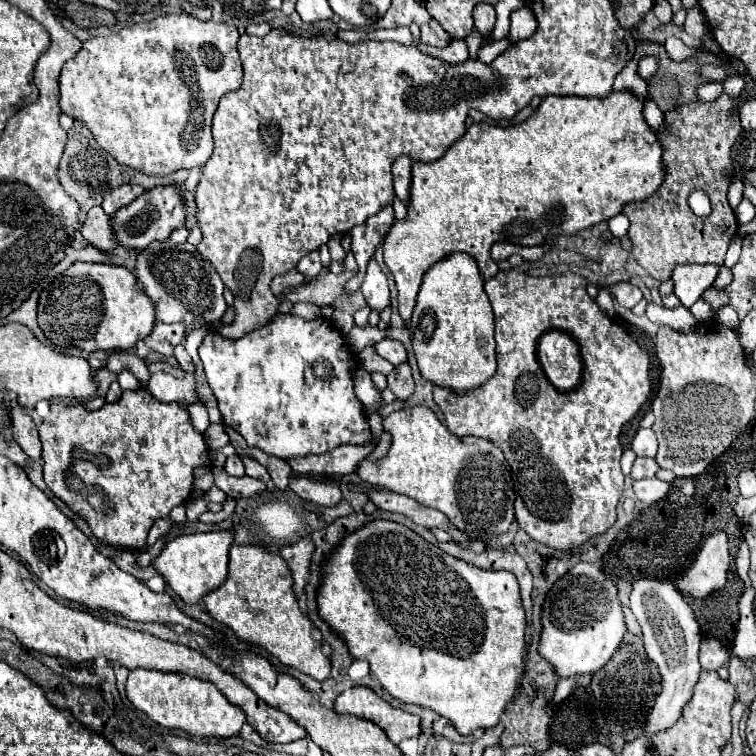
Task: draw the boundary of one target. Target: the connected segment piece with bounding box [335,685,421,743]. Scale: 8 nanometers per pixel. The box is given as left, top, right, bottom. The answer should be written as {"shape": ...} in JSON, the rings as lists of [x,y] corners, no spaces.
{"shape":[[[361,685],[343,691],[335,699],[335,713],[351,713],[371,719],[389,735],[393,743],[401,743],[403,739],[417,737],[421,733],[417,715],[391,707],[387,701],[379,699],[375,691]]]}

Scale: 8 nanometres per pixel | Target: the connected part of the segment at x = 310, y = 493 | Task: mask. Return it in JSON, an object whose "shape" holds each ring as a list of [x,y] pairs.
{"shape":[[[293,477],[289,489],[305,501],[313,501],[325,507],[337,505],[341,501],[341,489],[337,481],[313,481],[305,477]]]}

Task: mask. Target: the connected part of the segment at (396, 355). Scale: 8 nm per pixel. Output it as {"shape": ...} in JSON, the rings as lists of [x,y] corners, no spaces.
{"shape":[[[385,339],[385,341],[379,341],[373,345],[373,349],[377,351],[377,355],[381,355],[383,359],[391,361],[393,365],[399,365],[403,361],[407,361],[407,353],[405,353],[405,347],[399,343],[399,341],[393,341],[393,339]]]}

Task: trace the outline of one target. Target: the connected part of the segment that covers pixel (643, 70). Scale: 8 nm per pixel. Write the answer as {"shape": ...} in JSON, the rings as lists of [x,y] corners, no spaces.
{"shape":[[[643,57],[643,59],[639,59],[637,73],[639,73],[641,79],[649,79],[655,71],[657,71],[657,59],[655,57]]]}

